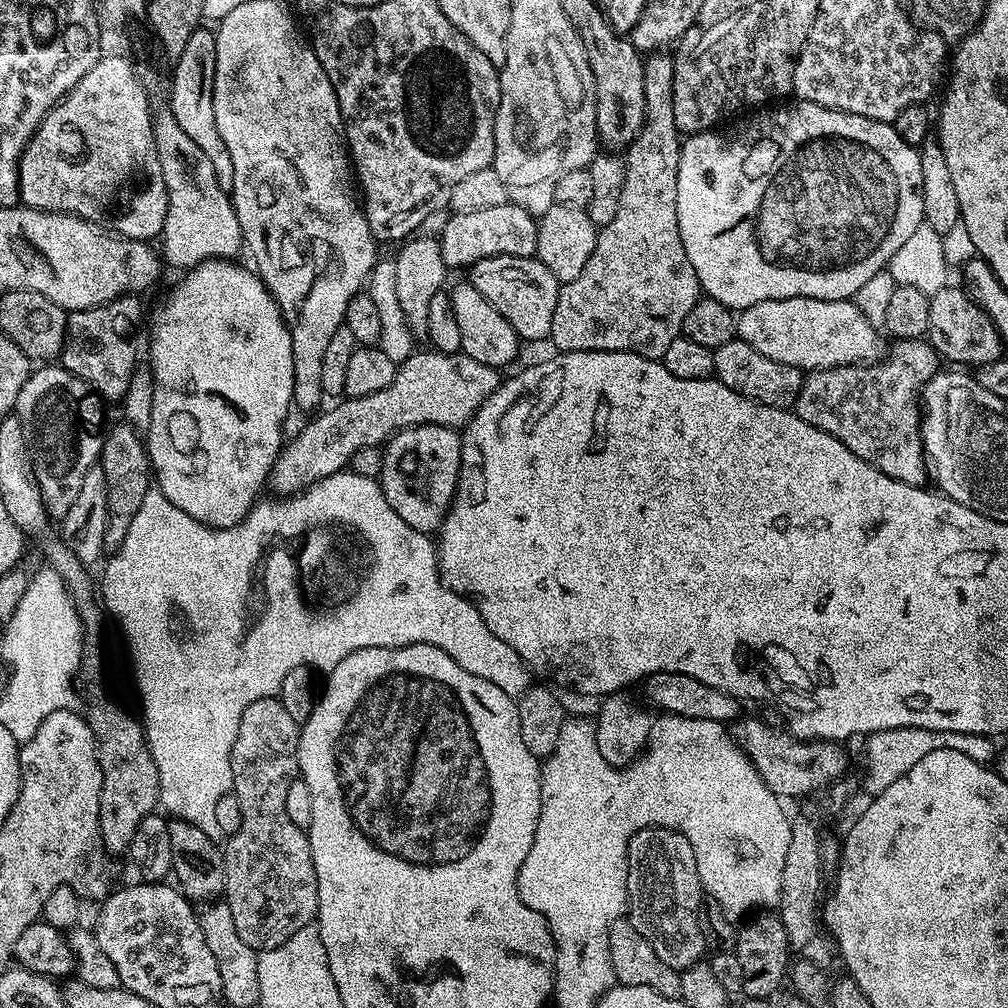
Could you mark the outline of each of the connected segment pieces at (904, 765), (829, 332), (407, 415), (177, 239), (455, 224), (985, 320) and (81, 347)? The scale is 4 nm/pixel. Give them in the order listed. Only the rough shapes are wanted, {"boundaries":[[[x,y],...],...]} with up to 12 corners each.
{"boundaries":[[[895,727],[864,743],[864,790],[882,793],[931,751],[956,750],[985,766],[991,737]],[[852,300],[743,309],[737,339],[803,372],[876,363],[879,329]],[[416,350],[386,390],[341,399],[281,447],[287,498],[403,428],[463,429],[502,383]],[[171,109],[153,115],[160,235],[179,270],[245,247],[229,192]],[[511,202],[452,212],[443,267],[535,257],[538,220]],[[963,287],[929,296],[927,341],[953,365],[1006,345]],[[141,297],[68,312],[59,363],[105,401],[136,373]]]}

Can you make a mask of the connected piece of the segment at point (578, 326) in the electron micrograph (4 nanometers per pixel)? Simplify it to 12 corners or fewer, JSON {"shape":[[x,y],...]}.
{"shape":[[674,59],[644,60],[618,214],[557,353],[663,361],[702,298],[678,230]]}

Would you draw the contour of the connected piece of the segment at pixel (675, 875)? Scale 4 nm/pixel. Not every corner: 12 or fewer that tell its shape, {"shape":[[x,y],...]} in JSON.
{"shape":[[690,842],[628,843],[627,919],[666,966],[705,959]]}

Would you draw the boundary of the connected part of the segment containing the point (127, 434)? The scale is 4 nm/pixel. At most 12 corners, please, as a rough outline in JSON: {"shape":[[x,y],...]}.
{"shape":[[120,422],[104,436],[104,546],[122,546],[150,486],[145,441]]}

